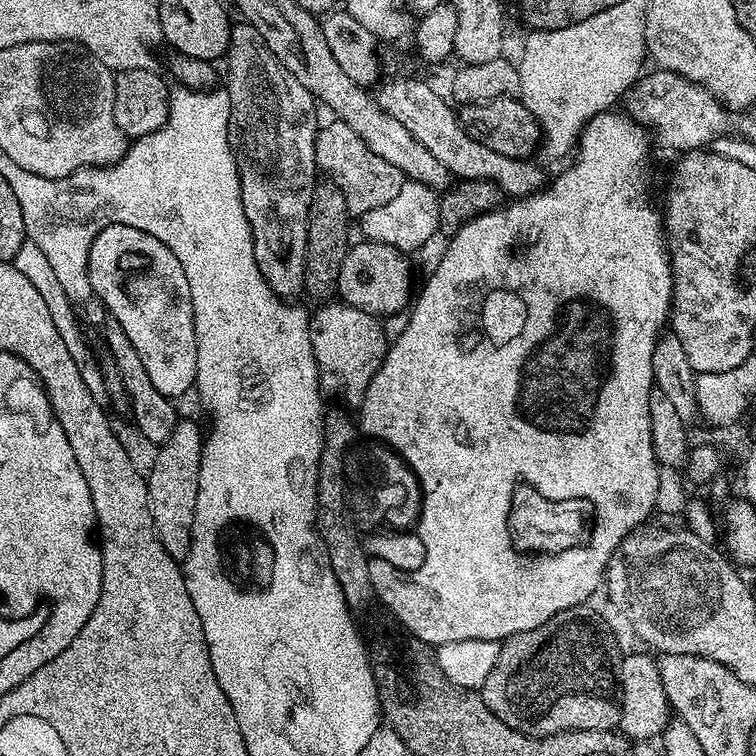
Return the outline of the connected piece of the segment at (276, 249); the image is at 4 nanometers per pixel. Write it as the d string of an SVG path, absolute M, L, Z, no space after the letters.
M247 22L232 24L228 43L228 141L236 153L236 167L240 170L240 197L246 214L246 222L252 231L254 258L264 281L281 298L296 298L304 292L304 259L306 258L306 234L308 233L308 208L312 194L318 185L316 167L317 101L274 58L274 54L262 42L262 34Z

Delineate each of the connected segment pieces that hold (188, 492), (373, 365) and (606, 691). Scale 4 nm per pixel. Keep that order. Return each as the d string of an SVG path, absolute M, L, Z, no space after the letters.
M177 419L173 432L159 445L157 452L160 453L152 464L152 473L149 471L146 476L148 505L156 527L156 536L177 562L187 557L192 545L194 510L198 506L198 478L204 445L203 433L200 434L200 428L194 421Z
M328 302L311 313L308 321L311 349L321 373L330 376L346 389L353 402L363 399L364 392L381 368L390 340L383 323L369 312L358 310L343 302Z
M584 606L567 608L542 622L542 626L514 634L501 643L501 653L485 678L482 695L486 706L490 706L506 726L526 736L553 736L562 731L610 731L619 725L618 665L622 651L616 645L611 630L588 610Z

